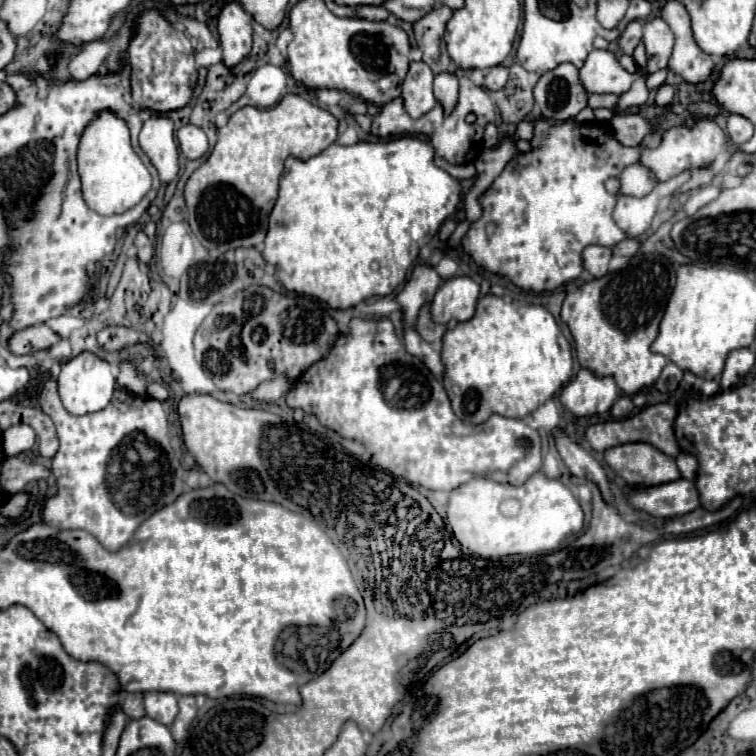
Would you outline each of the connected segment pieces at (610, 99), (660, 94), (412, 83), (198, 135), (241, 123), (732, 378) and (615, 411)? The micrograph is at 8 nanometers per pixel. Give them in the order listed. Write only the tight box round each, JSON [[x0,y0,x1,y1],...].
[[589,94,617,108],[655,84,675,106],[401,60,435,118],[177,124,207,160],[185,94,339,250],[721,348,755,388],[611,396,633,418]]

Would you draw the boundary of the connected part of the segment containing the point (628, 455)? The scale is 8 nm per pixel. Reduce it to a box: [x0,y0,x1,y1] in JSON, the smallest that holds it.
[605,442,681,484]

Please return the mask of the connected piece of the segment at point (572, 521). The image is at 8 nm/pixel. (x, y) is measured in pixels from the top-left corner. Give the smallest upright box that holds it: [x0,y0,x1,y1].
[447,472,585,558]

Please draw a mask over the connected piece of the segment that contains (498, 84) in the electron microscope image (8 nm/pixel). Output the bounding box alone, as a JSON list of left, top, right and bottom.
[485,66,509,90]

